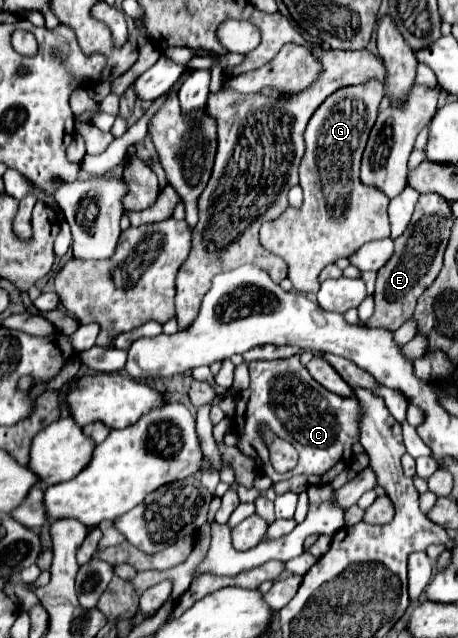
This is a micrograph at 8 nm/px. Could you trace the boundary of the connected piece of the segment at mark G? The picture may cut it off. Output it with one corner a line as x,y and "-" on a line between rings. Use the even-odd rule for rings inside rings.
370,80
362,86
336,90
322,102
304,132
306,154
300,164
300,186
304,190
302,206
286,208
280,218
260,228
262,246
286,260
290,270
288,278
296,290
318,292
318,274
324,266
338,258
348,258
366,242
390,236
386,212
388,196
360,182
360,158
382,98
384,86

